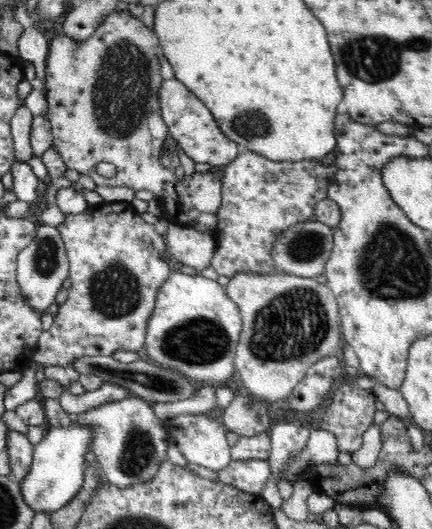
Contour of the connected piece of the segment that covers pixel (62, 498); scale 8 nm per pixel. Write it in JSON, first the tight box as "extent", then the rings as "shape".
{"extent":[21,423,92,513],"shape":[[[72,423],[67,427],[47,427],[44,437],[41,441],[34,445],[32,451],[32,465],[29,475],[21,483],[22,496],[26,500],[26,504],[34,510],[34,513],[44,512],[52,513],[70,503],[70,499],[74,499],[74,495],[78,495],[78,491],[83,489],[85,481],[85,469],[89,463],[86,464],[86,457],[84,455],[90,454],[90,443],[92,443],[92,430],[86,424]]]}

